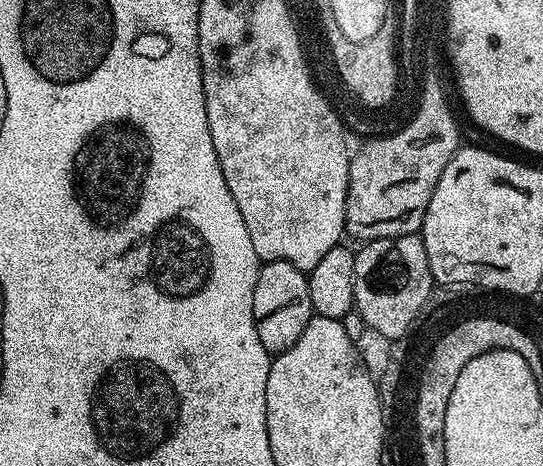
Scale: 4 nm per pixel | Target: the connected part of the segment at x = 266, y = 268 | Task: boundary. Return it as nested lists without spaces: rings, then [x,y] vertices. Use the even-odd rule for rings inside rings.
[[[290,261],[265,262],[258,281],[254,281],[254,325],[264,348],[270,353],[290,349],[290,345],[302,337],[302,329],[306,329],[313,314],[307,274],[290,265]]]

